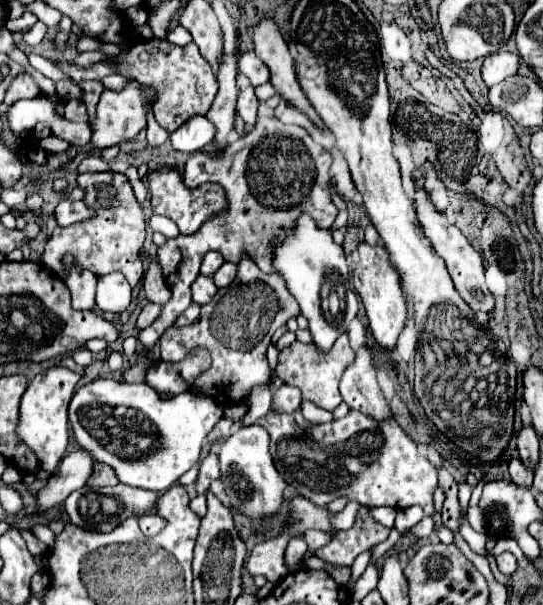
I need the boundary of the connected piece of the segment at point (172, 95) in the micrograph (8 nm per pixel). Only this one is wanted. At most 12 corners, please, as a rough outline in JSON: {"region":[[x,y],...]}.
{"region":[[145,39],[119,55],[69,63],[113,63],[155,87],[155,121],[169,133],[205,115],[217,77],[195,43]]}

